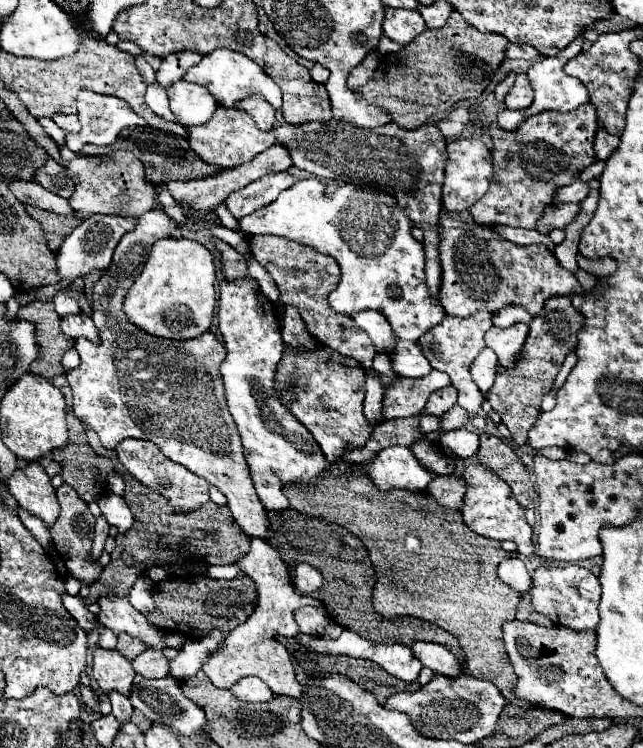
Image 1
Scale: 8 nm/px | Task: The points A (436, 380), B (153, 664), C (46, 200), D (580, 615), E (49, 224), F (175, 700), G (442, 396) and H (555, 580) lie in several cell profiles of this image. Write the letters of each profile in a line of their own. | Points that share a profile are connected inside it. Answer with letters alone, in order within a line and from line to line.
A
B
C
D H
E
F
G

